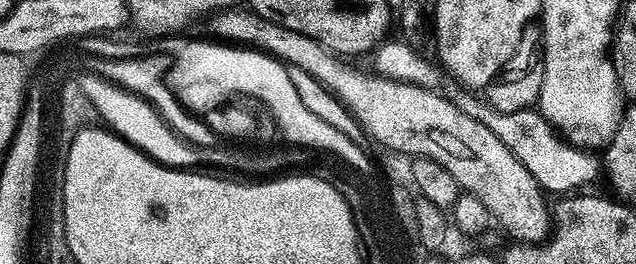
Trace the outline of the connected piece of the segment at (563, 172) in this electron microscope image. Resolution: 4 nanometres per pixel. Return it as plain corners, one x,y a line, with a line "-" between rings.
491,108
484,110
480,114
482,122
488,128
492,128
492,132
496,132
496,136
500,136
504,148
508,148
508,152
512,152
512,156
516,156
516,160
520,160
520,164
524,164
524,168
528,168
528,172
532,172
532,176
538,181
538,185
542,187
543,191
549,192
551,195
554,193
554,196
562,196
567,192
578,192
589,187
586,185
597,176
598,172
600,174
599,159
597,162
590,155
593,153
567,141
553,123
537,109
529,108
507,114

